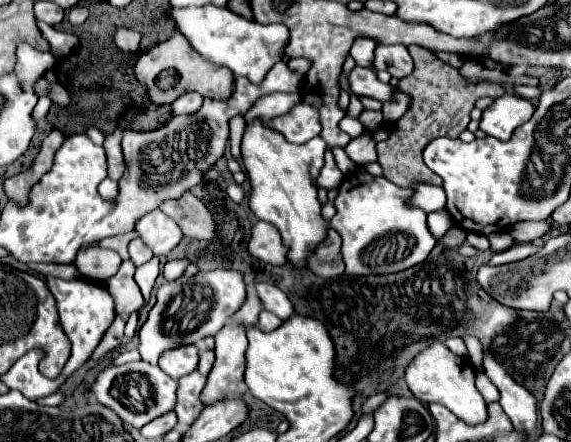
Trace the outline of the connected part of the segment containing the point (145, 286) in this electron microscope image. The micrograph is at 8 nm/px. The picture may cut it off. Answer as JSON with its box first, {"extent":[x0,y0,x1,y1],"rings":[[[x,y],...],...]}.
{"extent":[135,258,159,312],"rings":[[[159,258],[149,260],[147,264],[139,266],[137,272],[135,272],[135,282],[139,284],[141,294],[143,294],[143,298],[145,298],[145,302],[143,302],[143,306],[139,308],[139,312],[141,312],[141,310],[147,306],[147,302],[149,302],[149,296],[151,296],[151,290],[153,290],[153,286],[155,286],[157,274],[159,274]]]}

